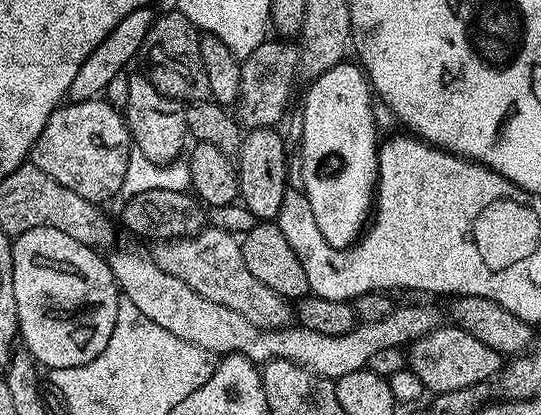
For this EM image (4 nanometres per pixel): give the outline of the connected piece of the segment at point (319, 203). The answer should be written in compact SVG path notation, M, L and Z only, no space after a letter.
M344 61L320 70L318 72L320 75L312 81L311 88L307 91L307 108L303 111L303 184L301 184L301 190L306 195L307 205L317 221L317 229L330 247L352 246L360 230L359 225L363 221L366 222L372 210L373 184L377 179L377 163L374 159L375 140L373 141L375 123L371 120L370 107L371 99L373 103L373 92L366 74L354 62L352 63Z

